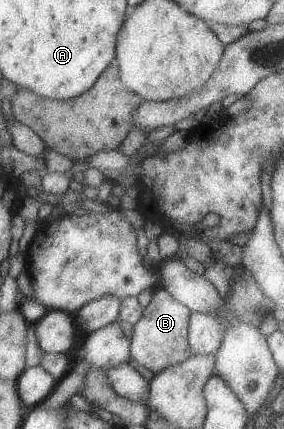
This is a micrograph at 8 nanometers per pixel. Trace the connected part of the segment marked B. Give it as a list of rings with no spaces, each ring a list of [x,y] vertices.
[[[161,286],[153,290],[152,299],[145,308],[142,319],[133,326],[131,353],[134,362],[156,374],[168,369],[170,365],[184,363],[194,356],[189,339],[190,317],[193,312],[184,303],[176,301],[166,288]]]

